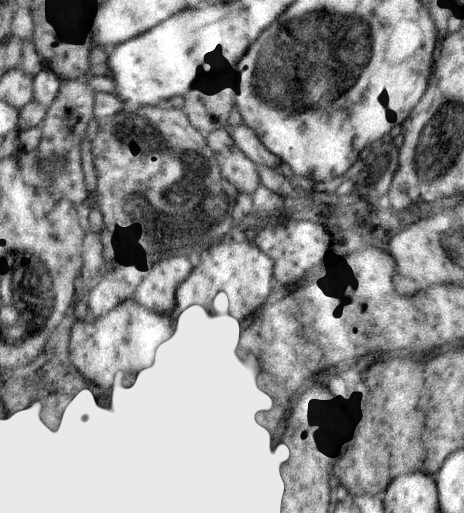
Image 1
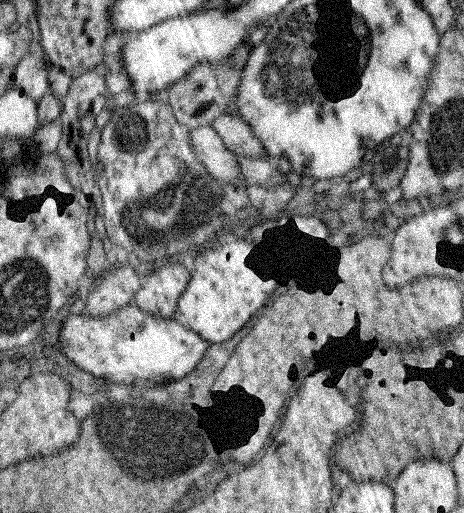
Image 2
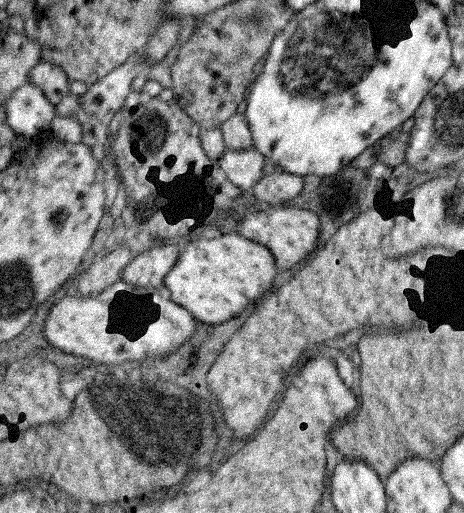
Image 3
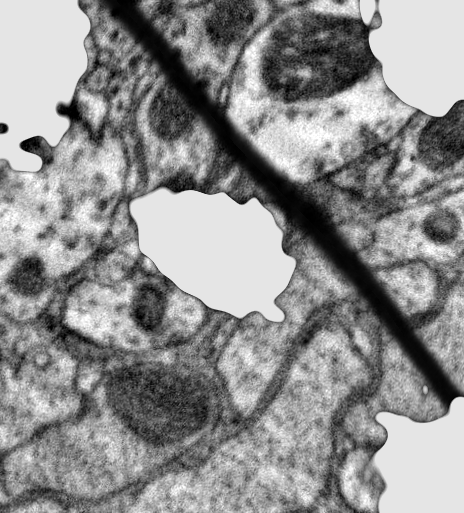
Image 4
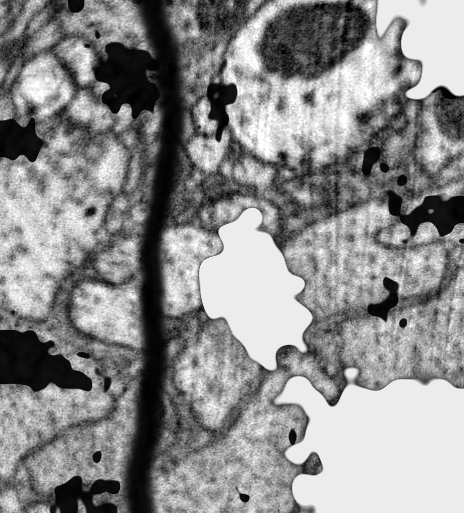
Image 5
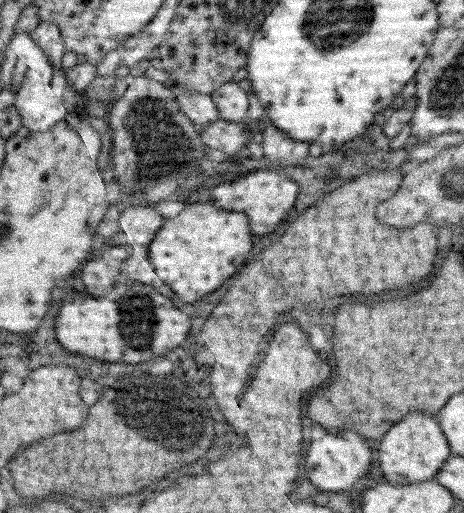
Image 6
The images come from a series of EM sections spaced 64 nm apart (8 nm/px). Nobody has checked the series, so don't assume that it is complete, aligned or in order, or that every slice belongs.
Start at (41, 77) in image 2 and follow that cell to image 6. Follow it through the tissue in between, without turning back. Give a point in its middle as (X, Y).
(47, 37)

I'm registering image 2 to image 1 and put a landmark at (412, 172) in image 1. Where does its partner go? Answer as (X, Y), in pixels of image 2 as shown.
(423, 172)

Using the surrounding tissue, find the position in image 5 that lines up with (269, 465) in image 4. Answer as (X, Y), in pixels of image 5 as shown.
(247, 488)

